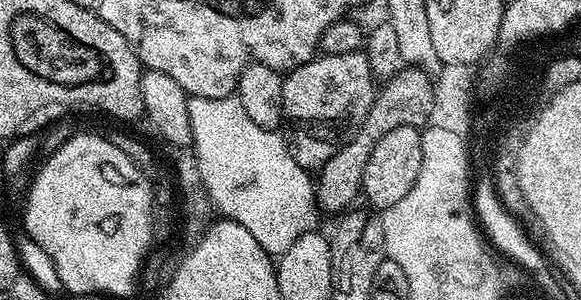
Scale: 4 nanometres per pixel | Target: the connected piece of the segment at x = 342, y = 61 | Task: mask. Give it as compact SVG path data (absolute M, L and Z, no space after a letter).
M363 50L321 54L287 72L282 79L280 109L283 118L292 122L290 150L297 165L319 169L334 153L345 150L362 121L366 121L377 90L377 76L373 75L372 64Z

